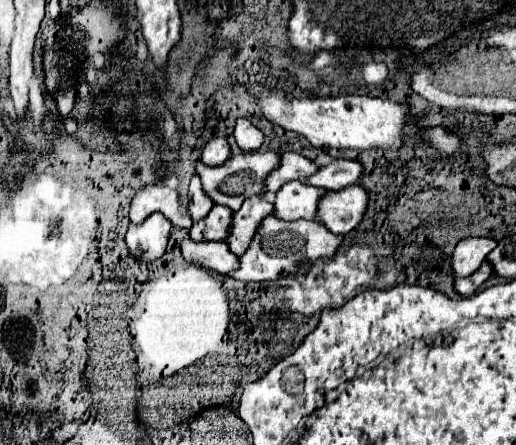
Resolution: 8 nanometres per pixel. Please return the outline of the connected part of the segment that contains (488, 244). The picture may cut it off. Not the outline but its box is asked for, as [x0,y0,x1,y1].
[453,238,497,276]

